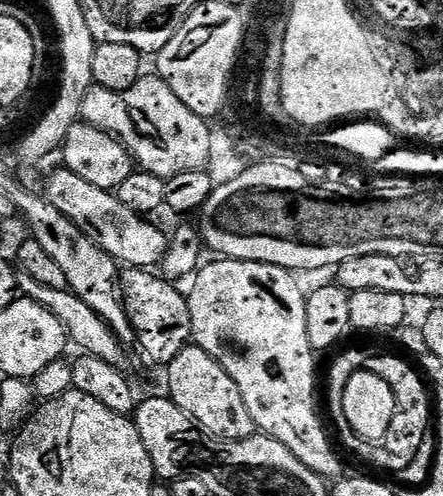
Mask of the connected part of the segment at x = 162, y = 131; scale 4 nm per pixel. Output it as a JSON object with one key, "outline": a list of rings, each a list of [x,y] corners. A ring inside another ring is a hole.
{"outline":[[[157,75],[140,76],[139,82],[131,89],[126,89],[118,93],[93,87],[87,92],[87,98],[83,104],[85,120],[89,125],[95,125],[99,129],[104,129],[107,133],[119,138],[131,156],[138,168],[144,173],[152,173],[161,178],[176,177],[185,171],[197,171],[198,169],[207,169],[210,159],[210,133],[212,126],[204,118],[198,117]]]}

